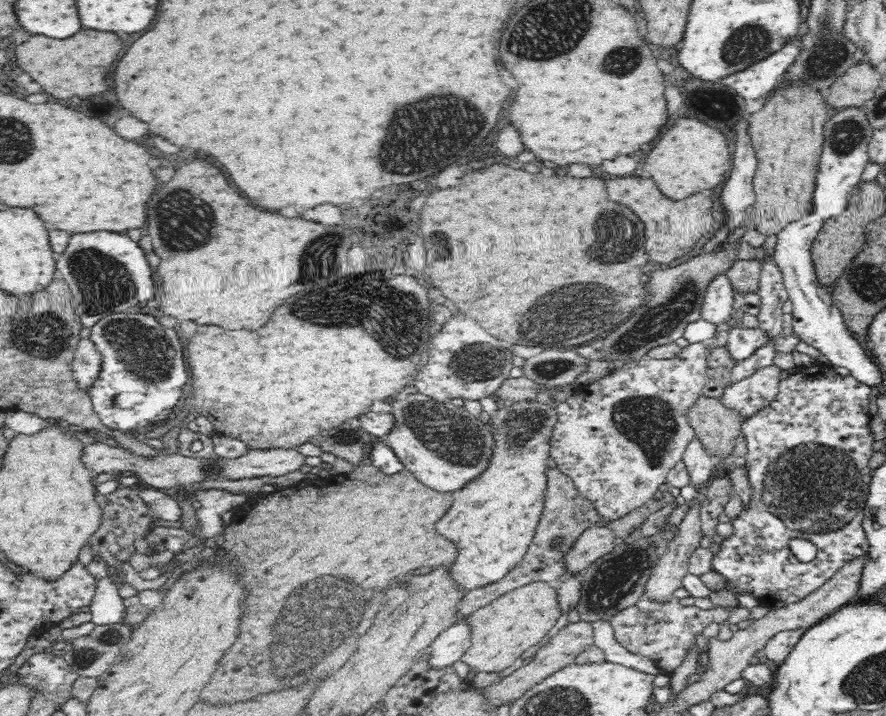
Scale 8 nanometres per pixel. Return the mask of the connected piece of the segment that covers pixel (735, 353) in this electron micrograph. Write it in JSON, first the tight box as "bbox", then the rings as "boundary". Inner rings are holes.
{"bbox":[725,327,767,365],"boundary":[[[734,327],[728,334],[725,348],[730,359],[738,365],[744,360],[752,357],[752,354],[766,344],[767,338],[759,328]]]}

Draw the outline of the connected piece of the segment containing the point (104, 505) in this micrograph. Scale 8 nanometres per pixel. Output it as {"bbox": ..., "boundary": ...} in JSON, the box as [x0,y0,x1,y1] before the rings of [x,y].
{"bbox":[89,486,153,587],"boundary":[[[140,486],[118,488],[106,496],[97,493],[95,500],[101,510],[101,523],[100,528],[91,536],[89,549],[93,559],[110,564],[110,568],[116,570],[116,574],[110,576],[111,583],[122,587],[126,582],[126,572],[122,570],[122,566],[118,566],[118,562],[129,561],[136,554],[134,542],[145,538],[153,528],[151,508],[140,496]]]}

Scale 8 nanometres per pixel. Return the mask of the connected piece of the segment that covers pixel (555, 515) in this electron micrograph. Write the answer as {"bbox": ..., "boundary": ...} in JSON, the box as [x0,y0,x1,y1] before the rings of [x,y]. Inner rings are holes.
{"bbox":[456,466,599,618],"boundary":[[[546,466],[546,494],[544,494],[543,511],[538,526],[535,528],[535,537],[514,570],[511,570],[496,586],[488,586],[482,590],[470,590],[462,596],[462,600],[456,605],[456,614],[460,618],[468,617],[483,606],[488,606],[492,600],[518,588],[522,588],[530,582],[546,582],[557,584],[563,579],[562,564],[564,553],[569,551],[572,543],[583,533],[583,530],[590,526],[599,524],[599,517],[593,509],[592,504],[580,495],[573,486],[572,479],[557,468]]]}

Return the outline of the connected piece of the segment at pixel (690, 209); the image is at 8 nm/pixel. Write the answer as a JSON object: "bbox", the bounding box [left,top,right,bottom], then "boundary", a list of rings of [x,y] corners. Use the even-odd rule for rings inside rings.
{"bbox":[606,176,715,267],"boundary":[[[640,176],[612,178],[606,182],[606,188],[608,188],[612,202],[630,206],[630,210],[642,220],[644,238],[646,238],[644,240],[646,254],[652,258],[656,267],[688,254],[688,251],[692,250],[692,246],[698,244],[702,234],[715,229],[712,214],[713,202],[704,194],[696,194],[692,198],[672,202],[672,200],[664,198],[664,194],[660,194],[660,190],[656,188],[656,184],[650,178],[640,178]]]}

